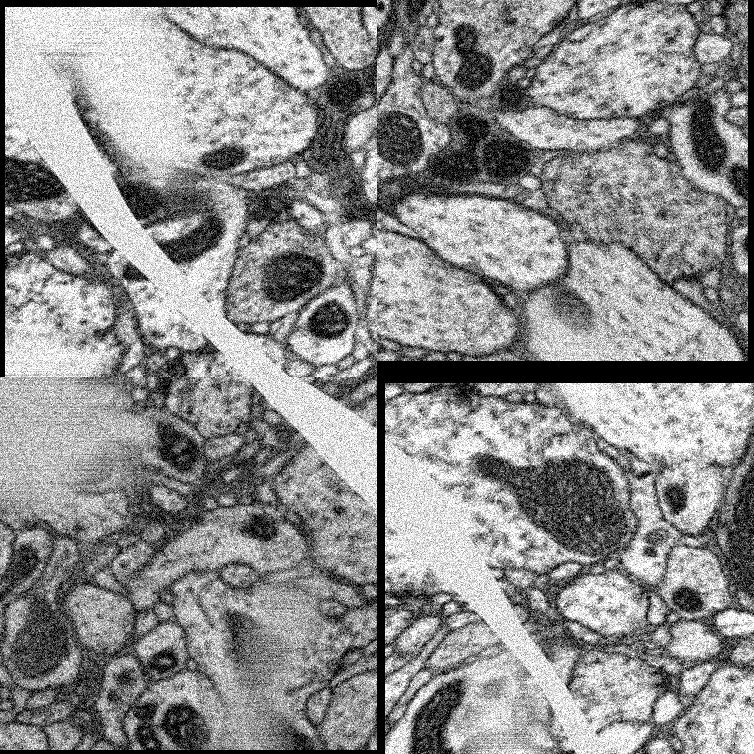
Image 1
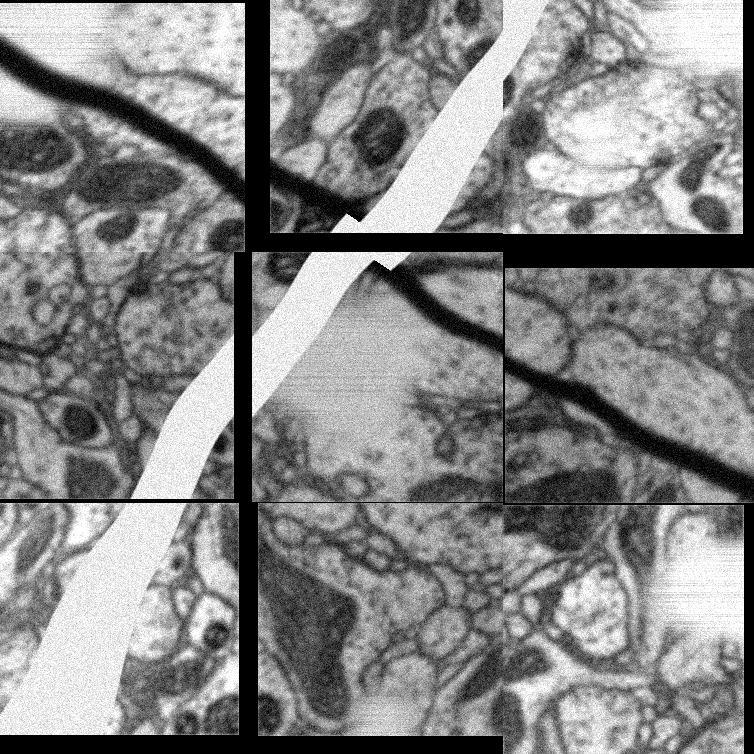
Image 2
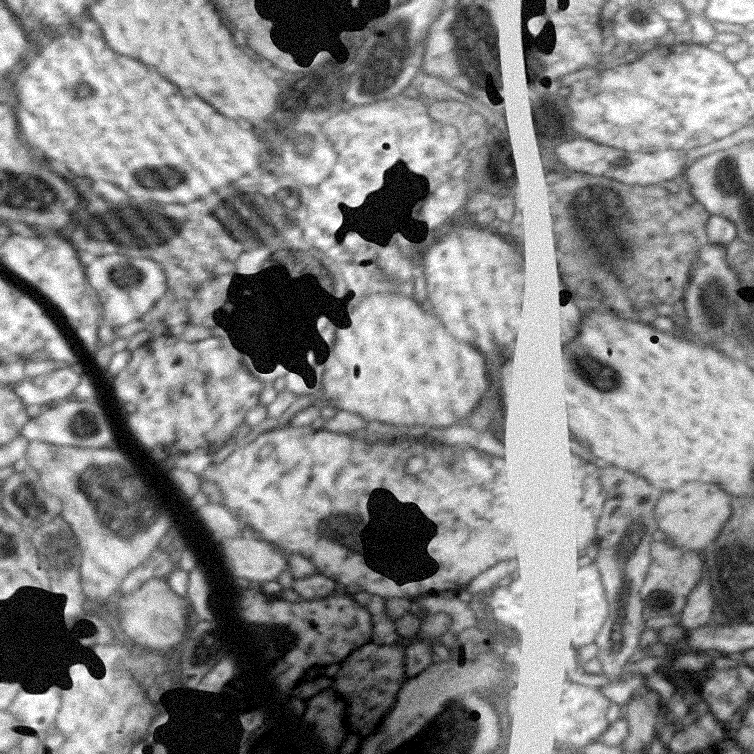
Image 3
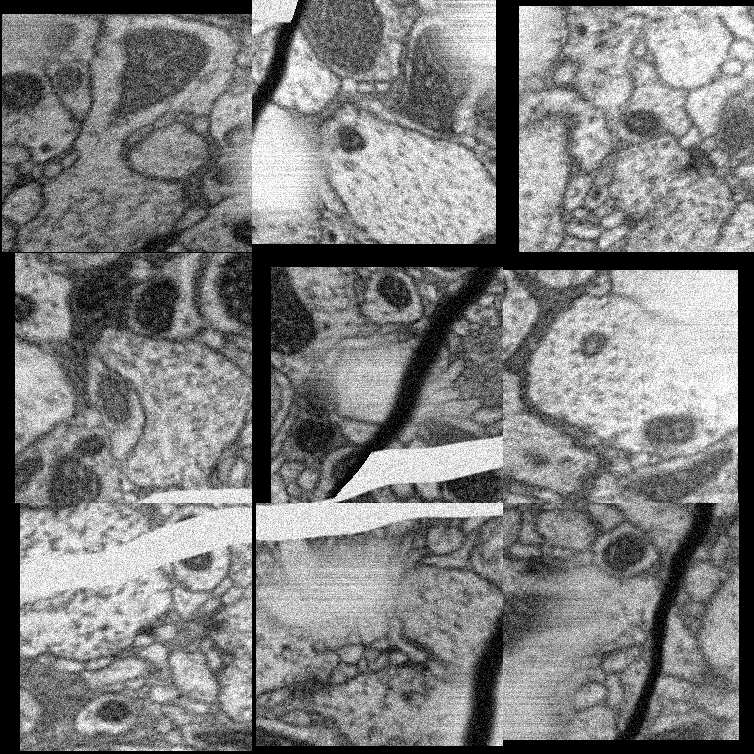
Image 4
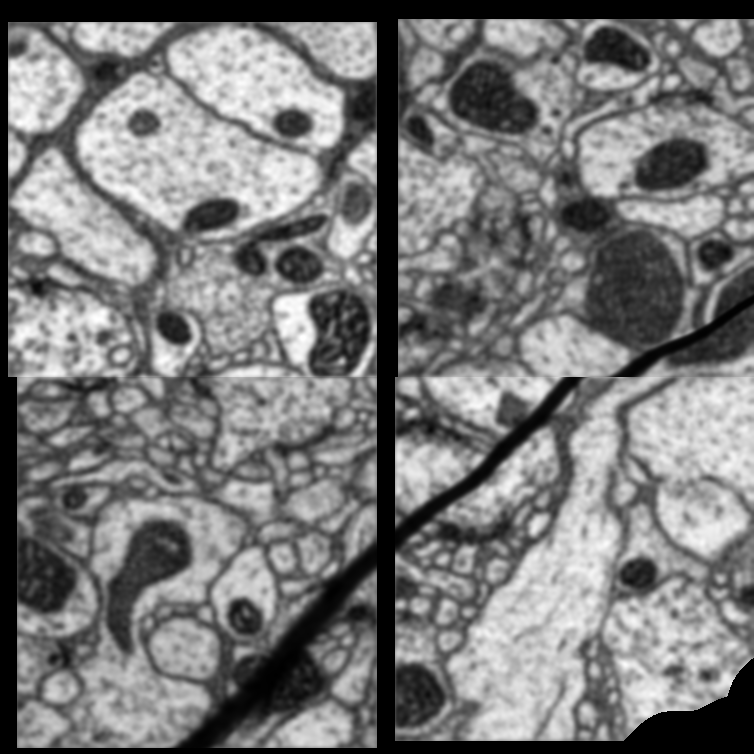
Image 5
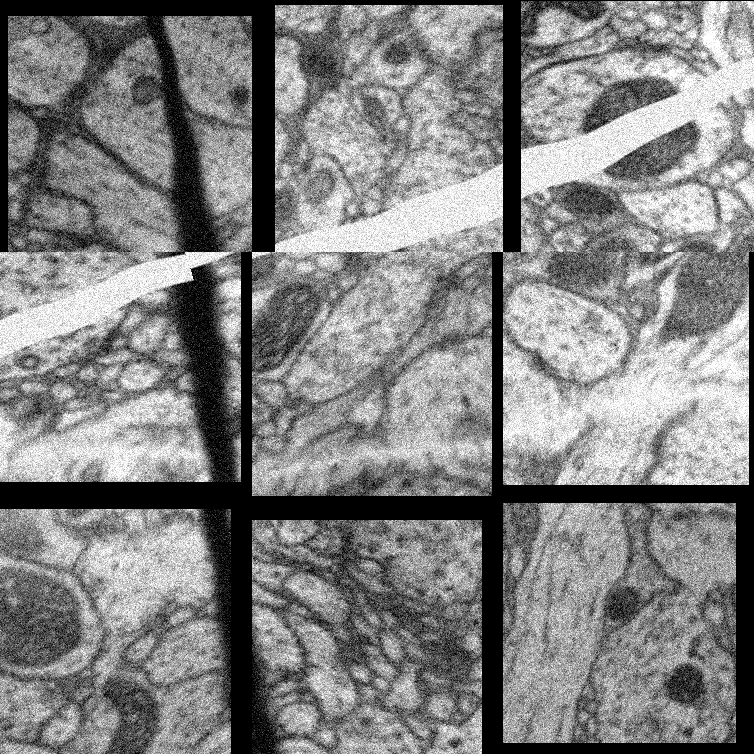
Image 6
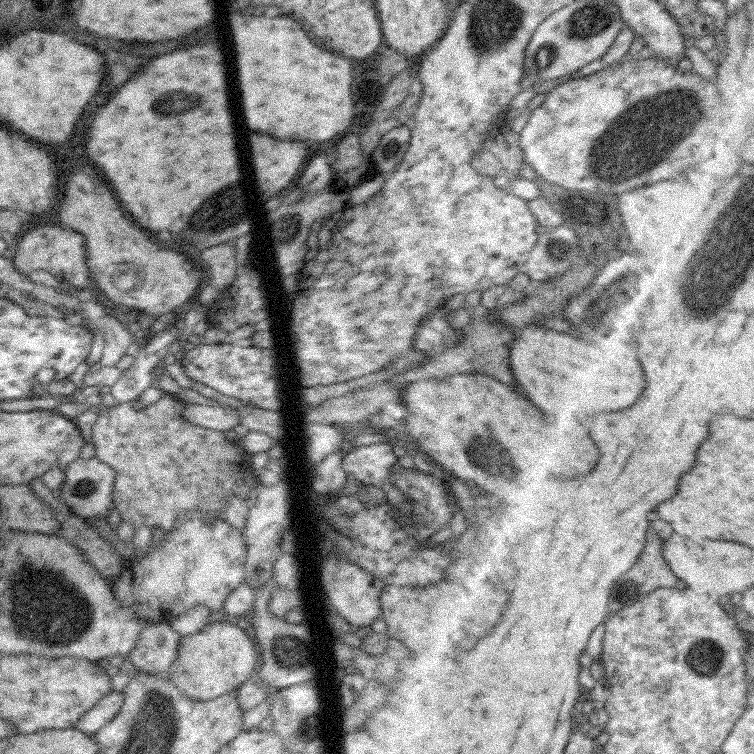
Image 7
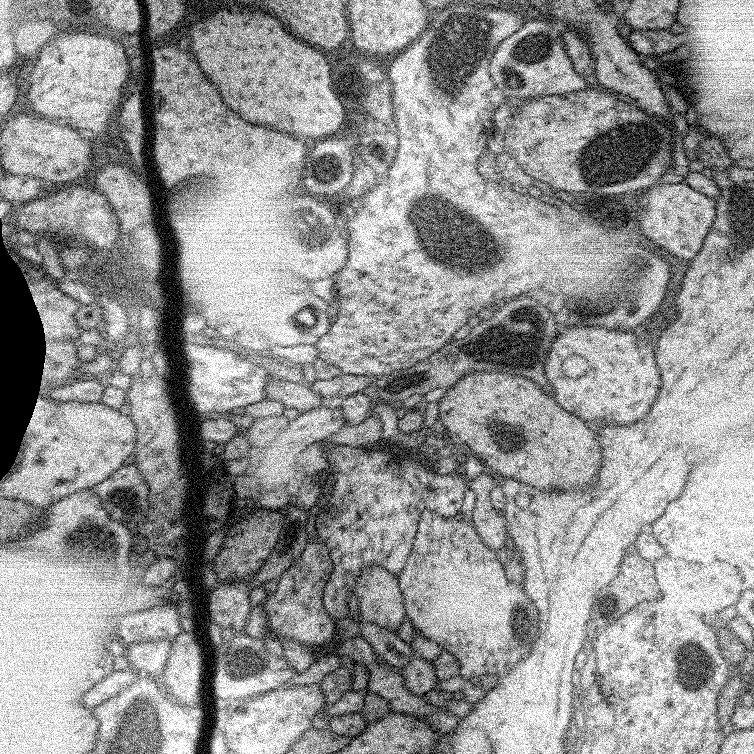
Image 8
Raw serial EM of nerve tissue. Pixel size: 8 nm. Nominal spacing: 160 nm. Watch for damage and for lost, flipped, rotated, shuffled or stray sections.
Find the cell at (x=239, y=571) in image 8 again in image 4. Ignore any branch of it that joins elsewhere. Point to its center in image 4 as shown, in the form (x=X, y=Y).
(x=503, y=528)

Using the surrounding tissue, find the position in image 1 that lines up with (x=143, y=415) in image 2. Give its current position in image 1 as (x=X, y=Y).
(x=156, y=462)

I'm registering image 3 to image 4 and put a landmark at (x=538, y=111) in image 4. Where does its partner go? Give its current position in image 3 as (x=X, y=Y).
(x=513, y=584)

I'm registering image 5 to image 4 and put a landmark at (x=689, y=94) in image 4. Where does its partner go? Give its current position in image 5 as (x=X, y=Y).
(x=690, y=547)

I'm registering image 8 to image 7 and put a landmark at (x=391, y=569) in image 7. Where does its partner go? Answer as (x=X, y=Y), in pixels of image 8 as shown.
(x=401, y=548)

